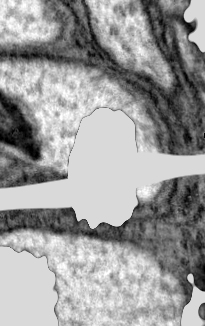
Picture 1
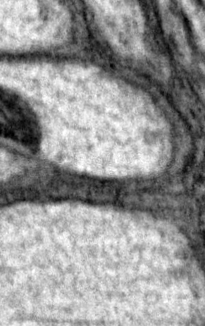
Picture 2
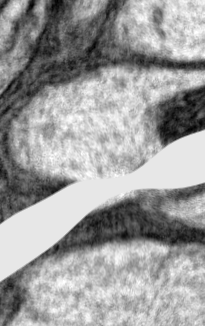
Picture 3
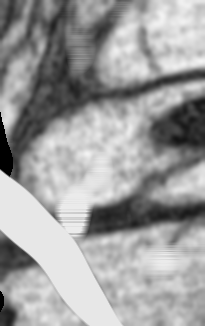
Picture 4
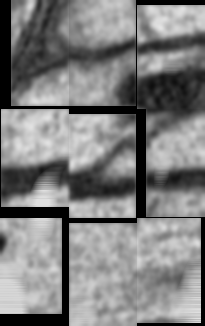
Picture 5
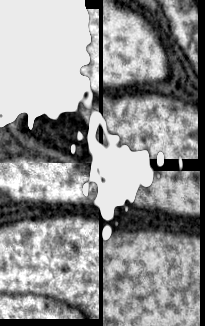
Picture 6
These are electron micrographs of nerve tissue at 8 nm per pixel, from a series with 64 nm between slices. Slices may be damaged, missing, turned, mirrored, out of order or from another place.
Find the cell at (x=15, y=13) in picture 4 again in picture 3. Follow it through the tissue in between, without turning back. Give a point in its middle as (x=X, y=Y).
(x=5, y=21)

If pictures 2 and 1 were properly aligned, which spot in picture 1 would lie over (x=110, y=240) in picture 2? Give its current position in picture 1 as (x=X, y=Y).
(x=110, y=271)

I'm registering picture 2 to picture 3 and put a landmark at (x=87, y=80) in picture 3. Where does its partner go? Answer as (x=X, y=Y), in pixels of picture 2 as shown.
(x=112, y=83)

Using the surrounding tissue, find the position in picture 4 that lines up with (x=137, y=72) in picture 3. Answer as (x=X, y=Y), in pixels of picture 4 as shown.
(x=134, y=98)

